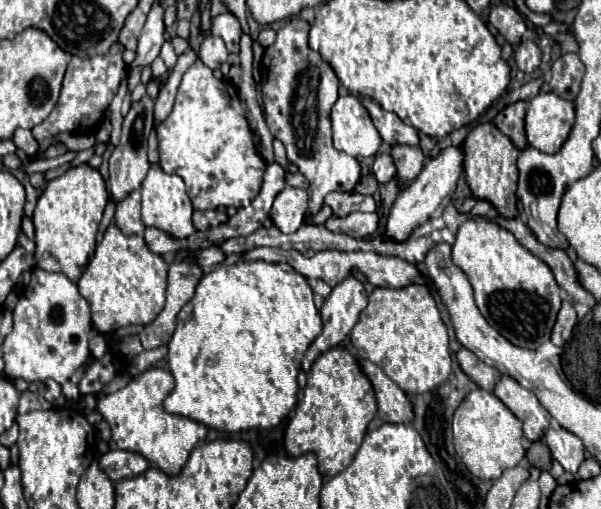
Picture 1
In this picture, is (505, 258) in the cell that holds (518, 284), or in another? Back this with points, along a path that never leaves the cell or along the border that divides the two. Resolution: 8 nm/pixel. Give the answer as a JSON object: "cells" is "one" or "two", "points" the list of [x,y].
{"cells":"one","points":[[505,273]]}

